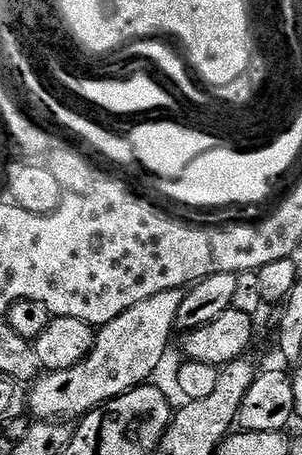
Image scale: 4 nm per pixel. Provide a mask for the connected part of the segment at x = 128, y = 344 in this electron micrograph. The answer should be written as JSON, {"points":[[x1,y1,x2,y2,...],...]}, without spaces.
{"points":[[185,289,159,291,135,307,127,307,123,315,96,330,91,351,75,367,38,376,29,393,29,409,39,421,80,419,100,405,122,397,127,391,146,384,161,365,169,349,169,336,175,333,179,307,183,307]]}

